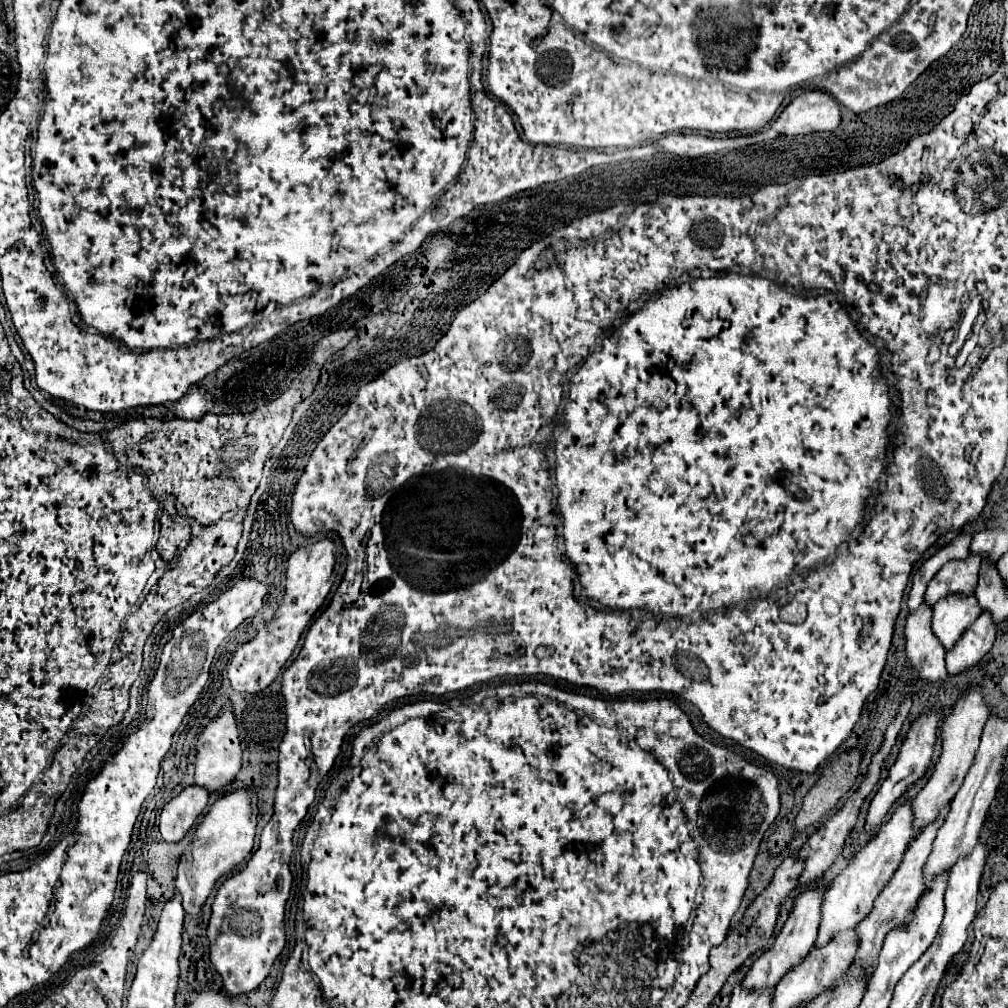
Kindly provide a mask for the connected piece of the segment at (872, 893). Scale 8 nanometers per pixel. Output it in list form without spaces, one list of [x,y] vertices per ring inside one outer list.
[[[903,801],[895,811],[891,813],[891,819],[883,823],[877,833],[867,841],[849,861],[849,865],[833,879],[831,889],[827,891],[827,901],[823,905],[823,921],[819,927],[819,937],[817,937],[817,947],[825,945],[829,937],[833,937],[841,929],[851,929],[861,923],[867,913],[873,909],[873,901],[887,883],[887,877],[891,877],[891,871],[895,871],[895,865],[899,865],[907,845],[911,843],[911,835],[915,833],[915,815],[913,815],[913,803]]]

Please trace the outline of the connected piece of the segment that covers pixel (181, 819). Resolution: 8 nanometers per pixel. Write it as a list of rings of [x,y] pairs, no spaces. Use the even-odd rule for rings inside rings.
[[[201,785],[185,787],[175,799],[163,805],[161,811],[161,835],[167,843],[175,843],[185,837],[185,833],[197,823],[197,817],[203,815],[207,807],[209,791]]]

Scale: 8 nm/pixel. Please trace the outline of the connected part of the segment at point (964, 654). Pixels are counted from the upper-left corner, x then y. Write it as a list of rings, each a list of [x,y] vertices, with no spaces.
[[[983,611],[955,641],[955,645],[947,651],[947,671],[957,675],[959,671],[979,663],[983,655],[991,649],[995,641],[995,623],[991,613]]]

